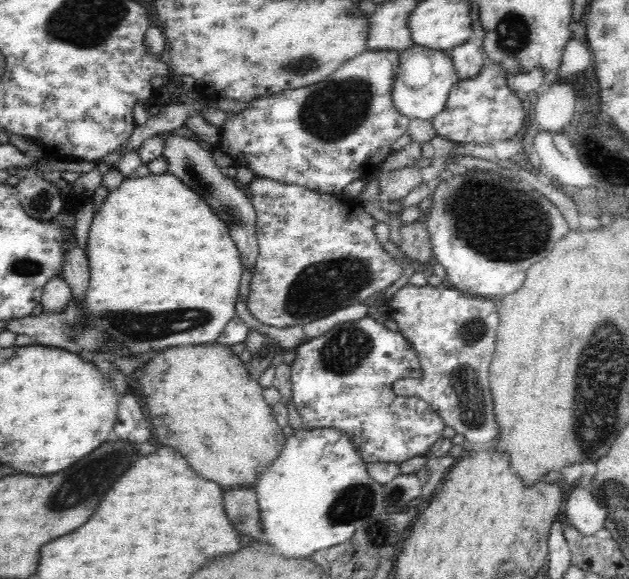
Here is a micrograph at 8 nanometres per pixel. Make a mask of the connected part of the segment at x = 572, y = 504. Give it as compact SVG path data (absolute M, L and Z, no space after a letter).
M575 486L567 493L562 515L562 520L583 536L594 536L604 529L607 513L587 488Z

